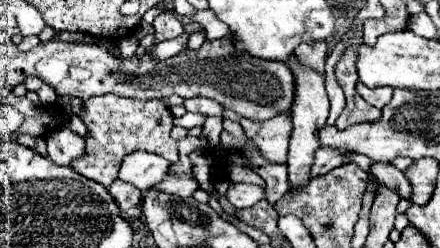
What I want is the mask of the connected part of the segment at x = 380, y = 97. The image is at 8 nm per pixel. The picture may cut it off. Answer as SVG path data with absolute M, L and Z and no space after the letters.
M358 82L356 90L374 108L384 108L390 102L390 98L392 98L392 88L388 88L388 86L384 86L384 88L368 88L368 86Z

